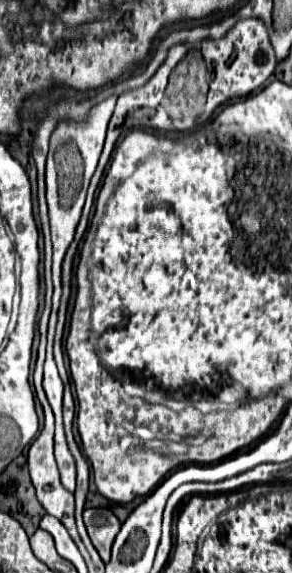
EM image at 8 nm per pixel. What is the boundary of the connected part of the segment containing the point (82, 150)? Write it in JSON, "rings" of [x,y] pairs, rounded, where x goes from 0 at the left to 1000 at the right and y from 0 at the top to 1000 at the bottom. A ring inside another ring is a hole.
{"rings":[[[373,169],[366,176],[339,180],[318,187],[318,194],[305,197],[305,208],[277,218],[257,215],[209,215],[195,222],[195,229],[175,239],[175,260],[168,260],[168,274],[161,274],[161,358],[168,358],[168,391],[182,431],[178,445],[178,490],[182,517],[178,538],[164,562],[158,627],[147,647],[147,679],[168,707],[182,710],[188,721],[188,794],[202,798],[202,808],[243,808],[243,791],[229,784],[223,773],[223,756],[216,756],[216,731],[209,731],[209,700],[216,700],[216,665],[195,651],[195,637],[182,621],[182,600],[188,576],[195,565],[195,546],[209,520],[209,459],[216,449],[250,421],[264,389],[277,382],[277,368],[291,358],[291,340],[298,340],[298,326],[305,316],[325,302],[346,260],[353,260],[353,246],[360,246],[360,229],[366,229],[366,215],[380,208],[380,197],[394,190],[394,176],[401,169]]]}

